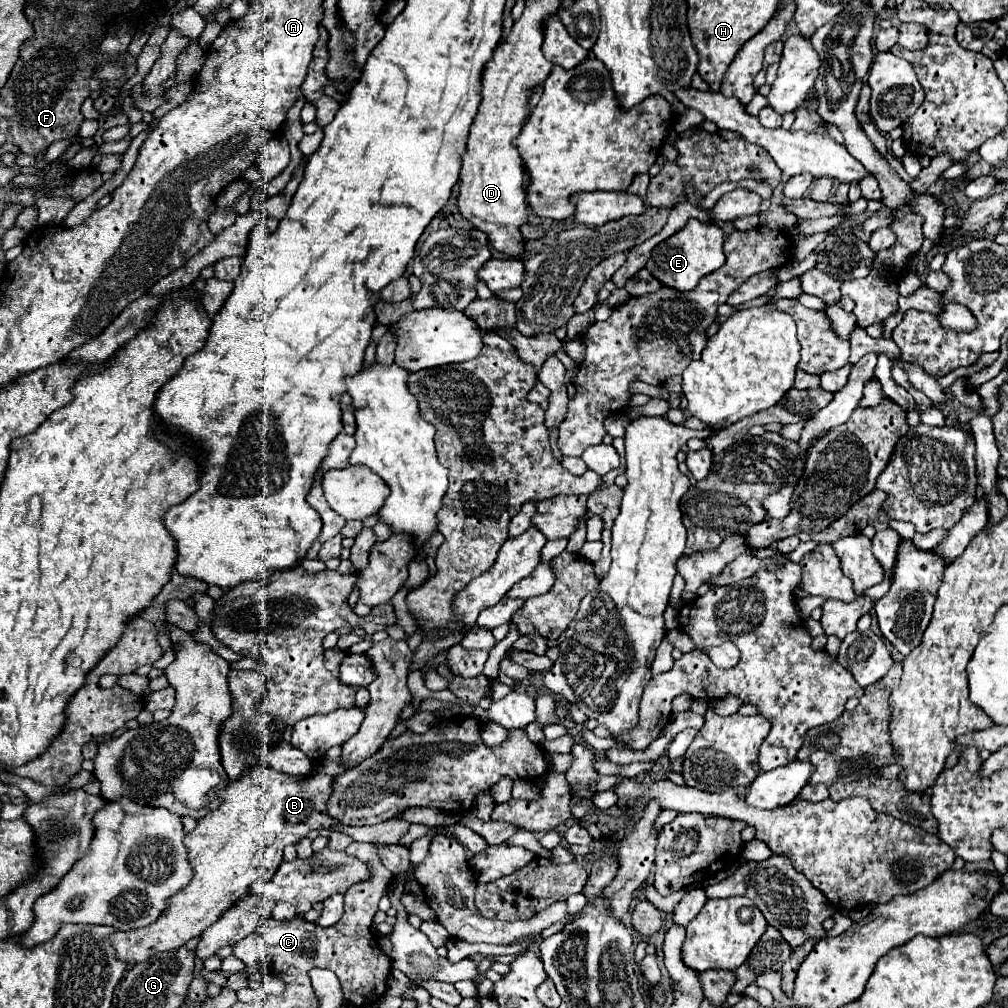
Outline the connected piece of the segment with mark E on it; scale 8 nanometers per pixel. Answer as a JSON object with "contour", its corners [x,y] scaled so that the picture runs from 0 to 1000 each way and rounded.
{"contour":[[[684,218],[678,228],[674,228],[672,232],[668,232],[666,236],[648,246],[640,266],[648,272],[648,276],[656,280],[656,284],[670,286],[674,290],[684,290],[693,282],[697,274],[713,268],[719,262],[717,238],[719,232],[711,222],[697,222],[693,218]]]}

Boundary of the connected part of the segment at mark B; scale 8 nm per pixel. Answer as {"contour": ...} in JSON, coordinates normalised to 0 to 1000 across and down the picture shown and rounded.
{"contour":[[[269,760],[247,762],[237,774],[217,784],[215,790],[221,798],[197,813],[195,821],[184,829],[188,851],[193,861],[193,869],[184,883],[174,887],[162,905],[162,909],[146,921],[128,925],[114,925],[110,937],[116,948],[128,958],[144,954],[156,944],[180,940],[186,933],[199,929],[203,921],[217,913],[217,909],[229,901],[237,891],[247,887],[247,879],[255,873],[269,873],[279,857],[281,841],[309,823],[336,823],[354,835],[374,837],[396,837],[404,827],[406,815],[402,812],[388,812],[372,819],[348,821],[324,810],[324,792],[328,788],[330,772],[322,768],[311,768],[299,778],[287,774],[283,768]]]}

